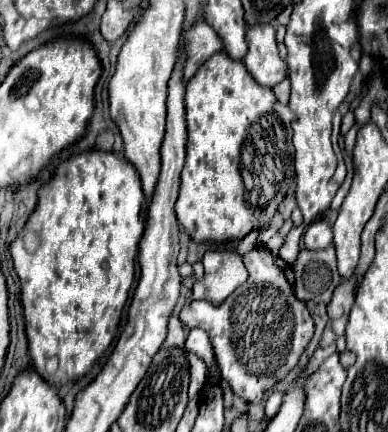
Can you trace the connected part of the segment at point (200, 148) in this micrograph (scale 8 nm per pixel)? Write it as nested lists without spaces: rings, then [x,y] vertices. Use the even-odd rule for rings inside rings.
[[[226,52],[214,54],[206,60],[186,86],[186,122],[188,122],[188,146],[186,164],[182,170],[182,186],[176,202],[178,222],[186,228],[194,242],[224,242],[244,238],[254,228],[266,226],[276,212],[276,206],[286,196],[286,184],[294,182],[294,146],[290,142],[290,110],[280,104],[270,88],[260,86],[240,60],[232,60]],[[250,162],[250,184],[244,184],[242,164]]]

